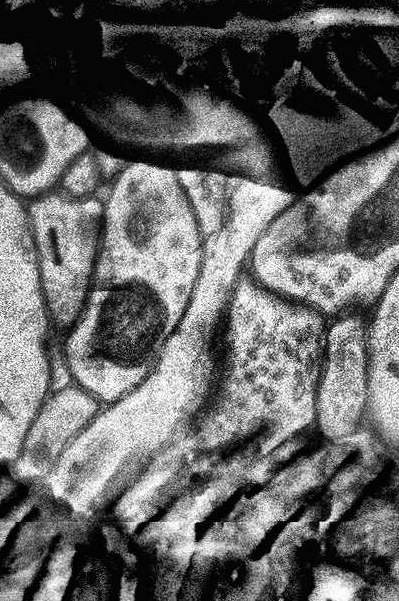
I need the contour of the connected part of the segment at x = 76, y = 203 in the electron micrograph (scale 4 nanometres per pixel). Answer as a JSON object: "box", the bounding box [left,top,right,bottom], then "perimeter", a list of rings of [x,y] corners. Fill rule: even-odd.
{"box":[26,191,103,327],"perimeter":[[[51,191],[33,198],[26,205],[26,223],[30,227],[34,257],[38,261],[46,315],[53,324],[55,321],[63,327],[69,327],[78,320],[90,293],[102,228],[103,202],[96,198],[94,195],[68,198],[58,191]]]}

